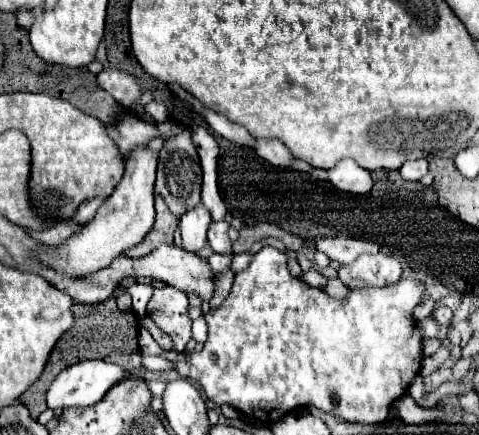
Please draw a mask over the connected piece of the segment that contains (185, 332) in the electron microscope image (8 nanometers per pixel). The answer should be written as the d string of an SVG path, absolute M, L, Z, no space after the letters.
M157 288L147 304L149 318L173 340L173 352L183 352L191 338L191 318L187 314L187 294L173 288Z

